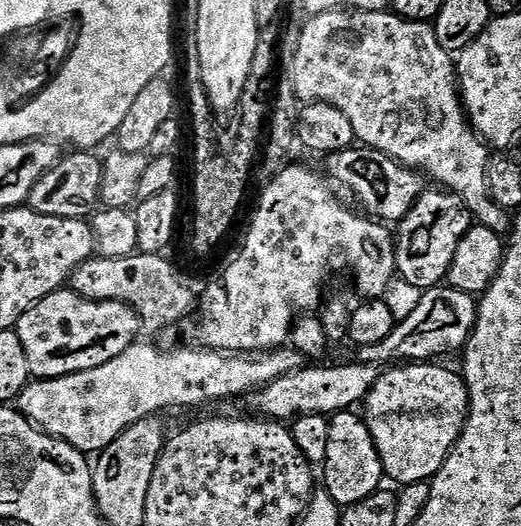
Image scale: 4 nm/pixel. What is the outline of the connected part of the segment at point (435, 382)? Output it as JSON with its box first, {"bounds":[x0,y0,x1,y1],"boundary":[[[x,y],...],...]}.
{"bounds":[365,362,471,484],"boundary":[[[407,362],[401,366],[404,368],[388,367],[365,401],[372,414],[383,419],[391,435],[391,448],[399,459],[399,472],[411,484],[438,477],[467,425],[471,406],[469,385],[456,369],[454,372],[439,364],[442,363]]]}

